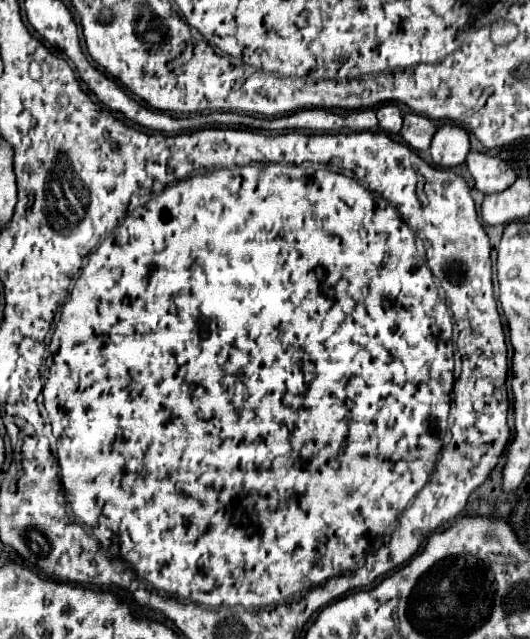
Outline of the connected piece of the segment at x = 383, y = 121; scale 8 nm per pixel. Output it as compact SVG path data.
M384 105L376 109L376 117L378 117L378 125L382 131L396 135L402 129L402 113L396 105Z

